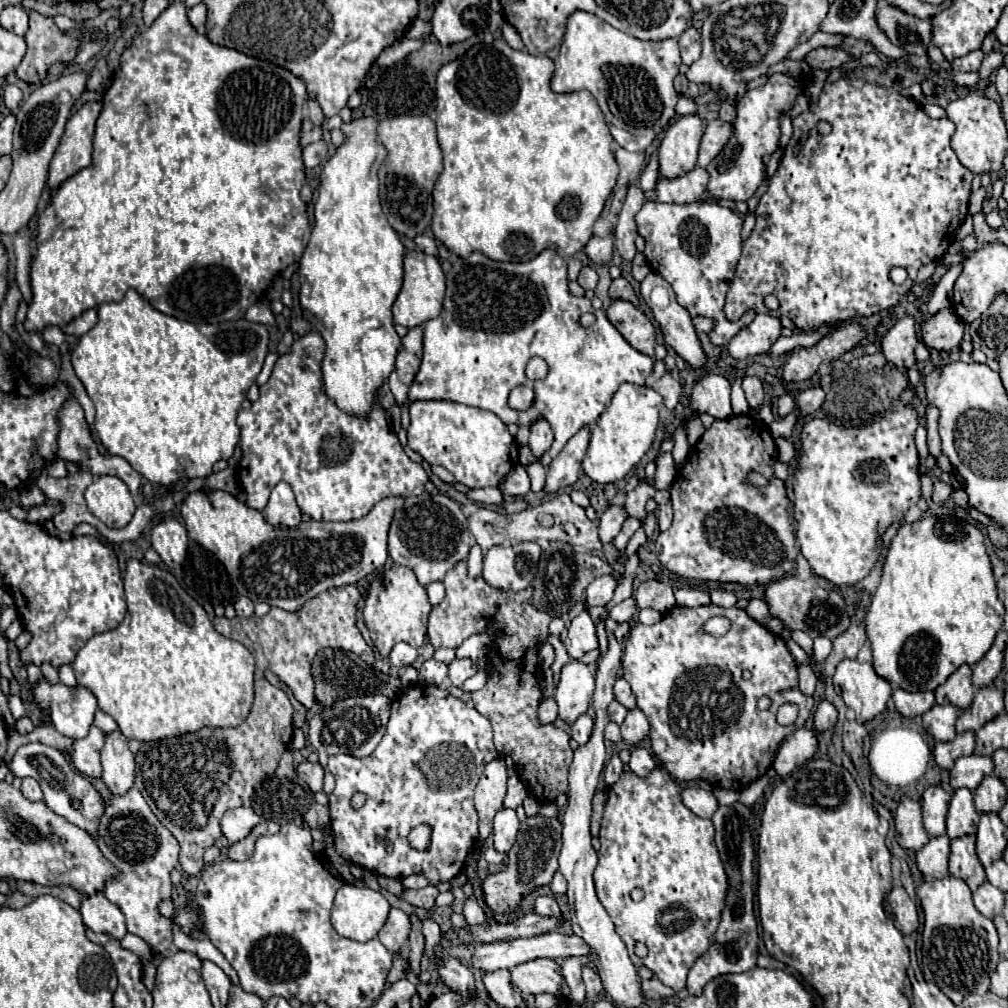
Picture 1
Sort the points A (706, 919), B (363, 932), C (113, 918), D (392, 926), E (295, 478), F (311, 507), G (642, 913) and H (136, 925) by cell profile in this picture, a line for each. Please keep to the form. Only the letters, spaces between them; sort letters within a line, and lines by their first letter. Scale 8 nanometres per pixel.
A G
B
C
D
E F
H

